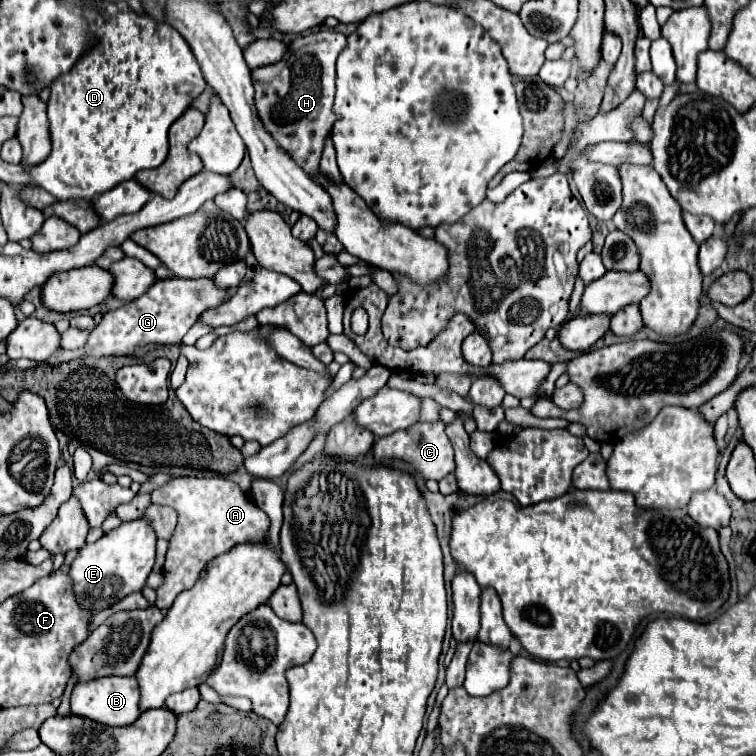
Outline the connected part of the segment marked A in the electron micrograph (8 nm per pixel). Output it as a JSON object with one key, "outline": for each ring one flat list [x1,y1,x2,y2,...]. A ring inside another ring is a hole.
{"outline":[[224,475,172,479,164,487,152,491,150,501,156,505,168,505,178,513,178,525,168,541,164,583,156,591,156,607,160,609,168,609,178,593,190,589,208,561,226,553,236,543,248,543,252,539,262,541,270,527,268,515,240,489,236,481]]}

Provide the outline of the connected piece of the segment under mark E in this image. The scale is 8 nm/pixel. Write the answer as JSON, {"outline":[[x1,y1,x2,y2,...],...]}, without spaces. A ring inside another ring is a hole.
{"outline":[[144,519,122,523,118,529,112,529,96,543,86,543,78,557,70,565,70,579,76,601,80,609,98,613,114,603,122,601,126,595,140,591,146,585,148,573,152,571,156,555,156,535]]}

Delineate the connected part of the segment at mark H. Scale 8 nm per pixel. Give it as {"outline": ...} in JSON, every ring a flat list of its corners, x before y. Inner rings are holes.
{"outline":[[324,29,294,39,278,63,252,69,252,83,256,89,254,103,264,127,268,127,276,143,312,177,318,175,324,141,330,137,336,119,332,109,336,93,336,59,346,45,342,33]]}

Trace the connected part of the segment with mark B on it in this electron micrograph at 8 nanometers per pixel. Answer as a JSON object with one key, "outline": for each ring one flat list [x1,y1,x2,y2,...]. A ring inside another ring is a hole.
{"outline":[[104,677,80,683,72,691,72,713,108,727,126,727,140,717,140,687,134,677]]}

